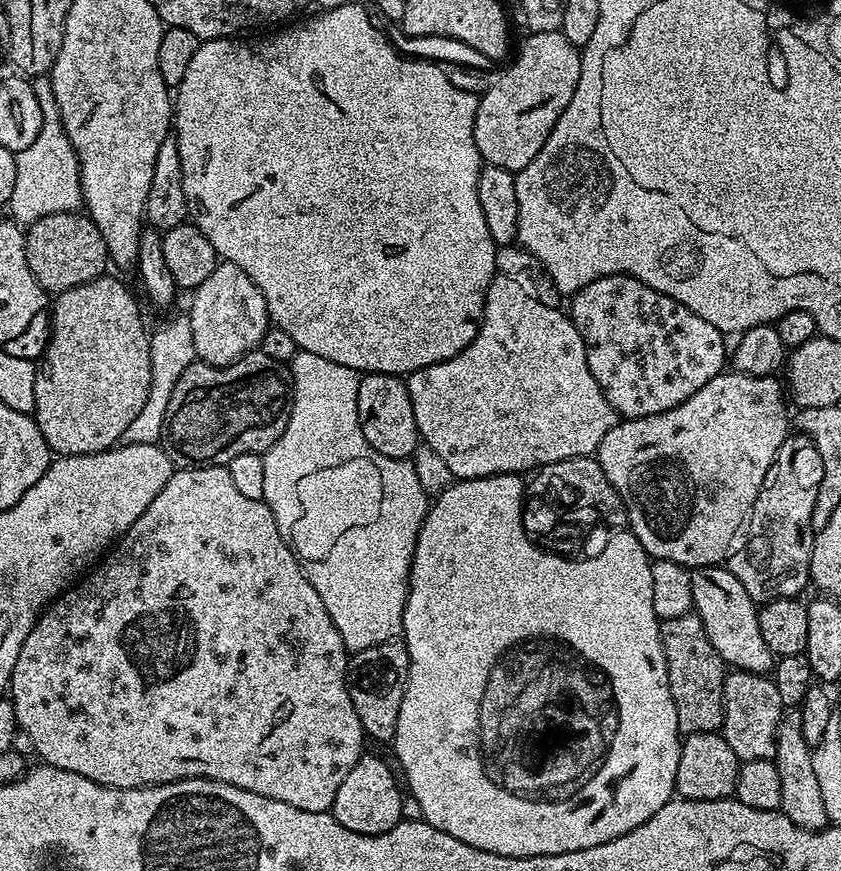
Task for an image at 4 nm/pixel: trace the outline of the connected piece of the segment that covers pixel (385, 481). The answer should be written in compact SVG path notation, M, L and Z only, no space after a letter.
M297 351L290 361L292 374L292 413L290 422L286 422L286 430L274 446L263 453L266 466L264 479L264 503L270 506L274 514L274 522L278 522L278 530L287 544L291 544L297 560L304 568L306 578L314 590L318 590L318 598L322 598L322 606L330 614L338 634L342 634L342 642L349 653L355 654L370 646L378 646L378 642L395 640L404 630L404 607L408 597L408 575L412 569L412 555L418 542L418 534L422 522L430 507L430 496L424 492L415 474L415 466L411 459L395 460L386 454L378 454L370 442L366 442L366 434L362 434L362 426L358 422L358 386L360 376L350 366L342 366L342 362L330 362L330 358L322 358L322 354L310 354Z

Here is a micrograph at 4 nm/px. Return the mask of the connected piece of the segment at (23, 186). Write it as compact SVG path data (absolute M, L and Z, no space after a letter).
M47 75L37 76L31 81L34 95L42 108L44 121L38 138L26 150L16 153L14 194L10 194L7 211L11 219L21 226L38 222L46 214L75 212L81 207L84 195L80 189L80 163L70 138L66 138L56 99L52 93L52 82Z

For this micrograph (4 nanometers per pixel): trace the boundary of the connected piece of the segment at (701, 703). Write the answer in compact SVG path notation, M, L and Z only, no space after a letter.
M695 611L670 618L660 625L660 641L666 654L670 698L678 710L681 733L720 732L724 727L724 659L714 650L706 630Z

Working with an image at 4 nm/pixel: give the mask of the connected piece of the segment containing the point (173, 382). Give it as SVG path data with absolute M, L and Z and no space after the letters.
M180 314L165 324L160 324L150 336L150 394L146 394L146 403L142 411L130 421L130 426L122 433L120 444L155 444L164 435L166 406L170 406L170 394L182 378L182 370L197 359L194 350L194 334L190 334L190 322L187 315Z

